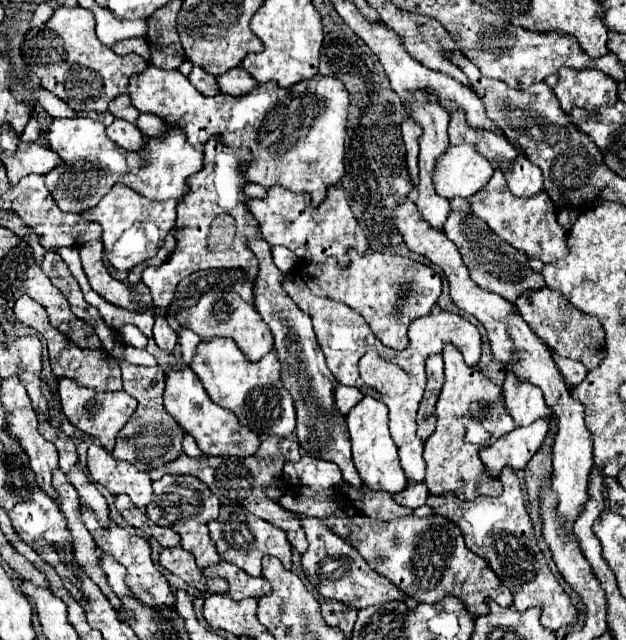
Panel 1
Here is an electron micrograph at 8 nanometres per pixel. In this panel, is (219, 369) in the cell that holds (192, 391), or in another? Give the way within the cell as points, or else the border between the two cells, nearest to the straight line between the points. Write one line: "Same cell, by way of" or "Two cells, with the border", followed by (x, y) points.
Two cells, with the border (190, 366), (199, 377), (199, 380), (201, 380), (209, 398), (215, 404), (221, 406), (221, 408), (231, 410), (238, 418), (239, 424)

